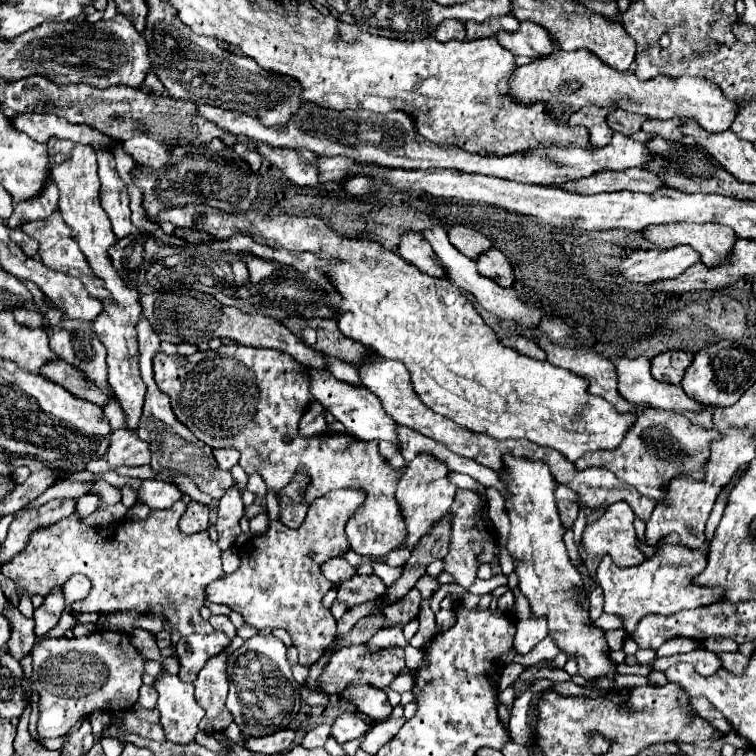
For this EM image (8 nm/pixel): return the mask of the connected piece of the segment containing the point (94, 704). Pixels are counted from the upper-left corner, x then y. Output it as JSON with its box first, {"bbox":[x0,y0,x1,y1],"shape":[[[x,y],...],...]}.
{"bbox":[32,630,146,738],"shape":[[[98,630],[90,636],[84,636],[84,638],[46,638],[42,642],[36,642],[34,650],[32,650],[32,682],[36,684],[38,688],[38,694],[40,694],[40,720],[38,720],[38,734],[42,738],[60,738],[64,734],[70,732],[70,728],[82,720],[82,718],[88,718],[90,714],[94,712],[110,712],[110,714],[118,714],[118,712],[124,712],[124,710],[130,710],[136,700],[138,700],[138,690],[142,686],[142,674],[144,674],[144,664],[146,664],[146,658],[130,644],[130,634],[118,634],[118,632],[110,632],[110,630]]]}

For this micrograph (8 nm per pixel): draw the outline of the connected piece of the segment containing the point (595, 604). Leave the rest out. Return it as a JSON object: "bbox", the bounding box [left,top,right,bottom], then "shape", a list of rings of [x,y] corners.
{"bbox":[588,586,604,621],"shape":[[[596,586],[588,596],[590,600],[589,616],[591,620],[596,621],[596,618],[602,614],[602,604],[604,604],[604,598],[602,598],[602,590]]]}

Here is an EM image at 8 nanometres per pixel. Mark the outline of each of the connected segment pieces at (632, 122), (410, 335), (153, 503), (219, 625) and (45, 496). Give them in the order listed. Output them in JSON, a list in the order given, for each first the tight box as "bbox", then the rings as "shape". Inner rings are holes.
[{"bbox":[608,110,646,136],"shape":[[[614,110],[610,116],[608,116],[608,126],[614,130],[614,132],[620,132],[624,136],[630,136],[634,132],[638,132],[642,128],[642,122],[646,118],[642,116],[636,116],[636,114],[630,114],[626,110]]]},{"bbox":[154,204,636,462],"shape":[[[206,204],[174,206],[170,210],[158,212],[154,222],[172,222],[178,228],[204,230],[216,240],[228,240],[230,236],[242,232],[252,236],[254,242],[274,248],[292,250],[294,254],[312,252],[324,258],[336,258],[334,264],[324,266],[322,272],[334,282],[336,292],[342,296],[336,308],[338,328],[344,336],[360,342],[384,358],[400,360],[410,372],[414,392],[420,400],[434,412],[454,420],[458,426],[488,434],[498,440],[506,438],[528,438],[538,446],[550,446],[562,452],[570,462],[576,462],[590,450],[614,450],[622,444],[626,430],[636,422],[636,414],[622,414],[610,406],[604,398],[588,394],[586,378],[572,374],[568,370],[556,368],[550,362],[530,360],[516,350],[504,346],[494,330],[484,322],[484,318],[474,310],[472,302],[448,280],[432,278],[422,274],[416,266],[410,266],[396,252],[386,250],[382,244],[372,240],[350,240],[332,232],[320,218],[300,218],[300,216],[262,216],[258,212],[224,212]]]},{"bbox":[140,480,182,510],"shape":[[[144,480],[142,482],[140,502],[148,504],[152,510],[170,508],[180,498],[182,498],[182,492],[170,482],[158,482],[158,480]]]},{"bbox":[208,616,236,640],"shape":[[[210,616],[208,622],[214,626],[214,630],[222,630],[230,640],[236,636],[236,626],[230,622],[228,616]]]},{"bbox":[25,480,93,508],"shape":[[[69,480],[55,484],[54,488],[48,488],[36,500],[30,502],[25,508],[38,508],[55,498],[80,498],[90,492],[93,484],[71,482]]]}]

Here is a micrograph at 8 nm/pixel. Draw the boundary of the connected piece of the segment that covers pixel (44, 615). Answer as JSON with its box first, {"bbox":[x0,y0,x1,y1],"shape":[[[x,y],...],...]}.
{"bbox":[34,588,64,636],"shape":[[[56,588],[50,596],[46,596],[44,604],[34,610],[34,634],[44,636],[48,634],[60,620],[64,612],[64,594],[60,588]]]}

